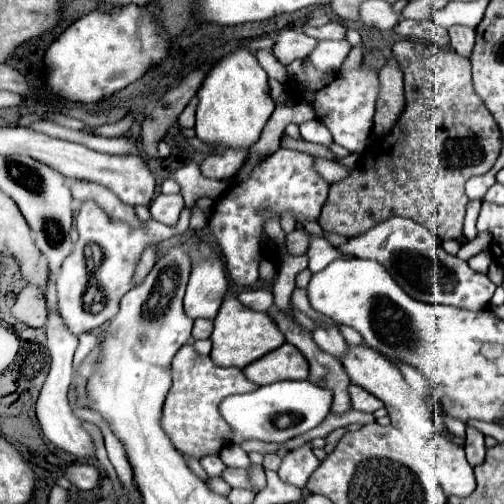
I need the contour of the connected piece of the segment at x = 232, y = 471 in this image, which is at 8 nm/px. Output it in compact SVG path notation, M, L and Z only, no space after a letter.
M225 468L221 478L225 482L229 482L233 488L251 488L247 482L247 472L241 468Z

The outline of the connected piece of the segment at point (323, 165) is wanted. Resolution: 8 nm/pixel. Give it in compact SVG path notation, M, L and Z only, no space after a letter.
M313 158L315 160L315 170L317 170L317 174L321 176L321 178L325 178L329 184L331 182L339 182L343 176L347 176L347 172L349 172L349 168L345 168L345 166L339 166L337 162L333 162L333 160L325 160L325 158Z

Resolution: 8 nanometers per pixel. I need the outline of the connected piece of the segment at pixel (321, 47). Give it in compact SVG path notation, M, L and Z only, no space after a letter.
M323 40L311 52L309 60L313 62L313 66L317 70L331 74L341 68L341 64L345 62L349 52L351 52L351 44L347 40Z

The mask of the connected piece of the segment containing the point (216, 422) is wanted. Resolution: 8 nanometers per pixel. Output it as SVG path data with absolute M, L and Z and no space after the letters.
M185 344L173 358L173 386L167 394L163 406L163 428L173 440L175 448L191 458L203 458L209 454L219 454L219 450L233 442L233 430L225 424L225 418L219 412L219 404L233 394L245 394L257 390L249 382L241 368L221 368L213 364L209 356L195 352L191 344Z

